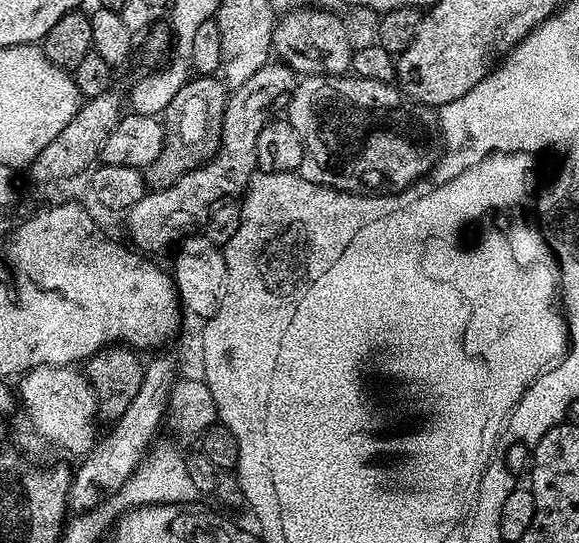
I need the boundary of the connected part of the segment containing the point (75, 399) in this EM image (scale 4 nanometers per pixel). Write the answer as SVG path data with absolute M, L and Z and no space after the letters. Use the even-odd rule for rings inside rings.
M38 366L29 371L21 379L22 394L20 390L20 406L26 409L26 442L36 449L59 450L62 454L78 454L85 456L90 453L96 443L94 436L94 417L99 417L100 403L94 396L94 388L89 377L82 374L81 369L74 366Z

